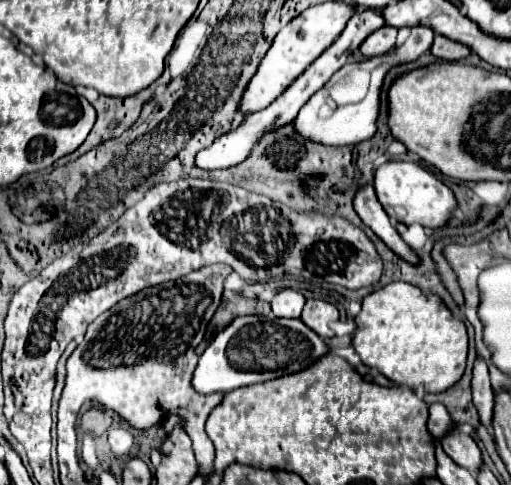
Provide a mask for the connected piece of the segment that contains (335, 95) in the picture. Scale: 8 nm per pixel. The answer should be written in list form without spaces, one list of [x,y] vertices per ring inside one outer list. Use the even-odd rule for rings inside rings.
[[[423,26],[411,28],[409,38],[401,46],[393,48],[391,52],[387,52],[383,56],[363,60],[363,62],[347,62],[299,110],[297,118],[293,120],[293,132],[297,136],[301,136],[303,140],[317,142],[317,144],[323,144],[323,146],[351,146],[351,144],[359,144],[359,142],[375,136],[379,106],[381,106],[381,88],[383,88],[385,76],[393,68],[397,68],[401,64],[407,64],[407,62],[415,62],[421,54],[429,52],[429,48],[433,44],[433,38],[435,38],[435,32],[431,28],[423,28]],[[364,95],[365,98],[363,98]],[[362,98],[363,100],[361,100]],[[359,100],[361,102],[357,102],[357,104],[343,104],[343,102],[339,104],[339,101]]]

